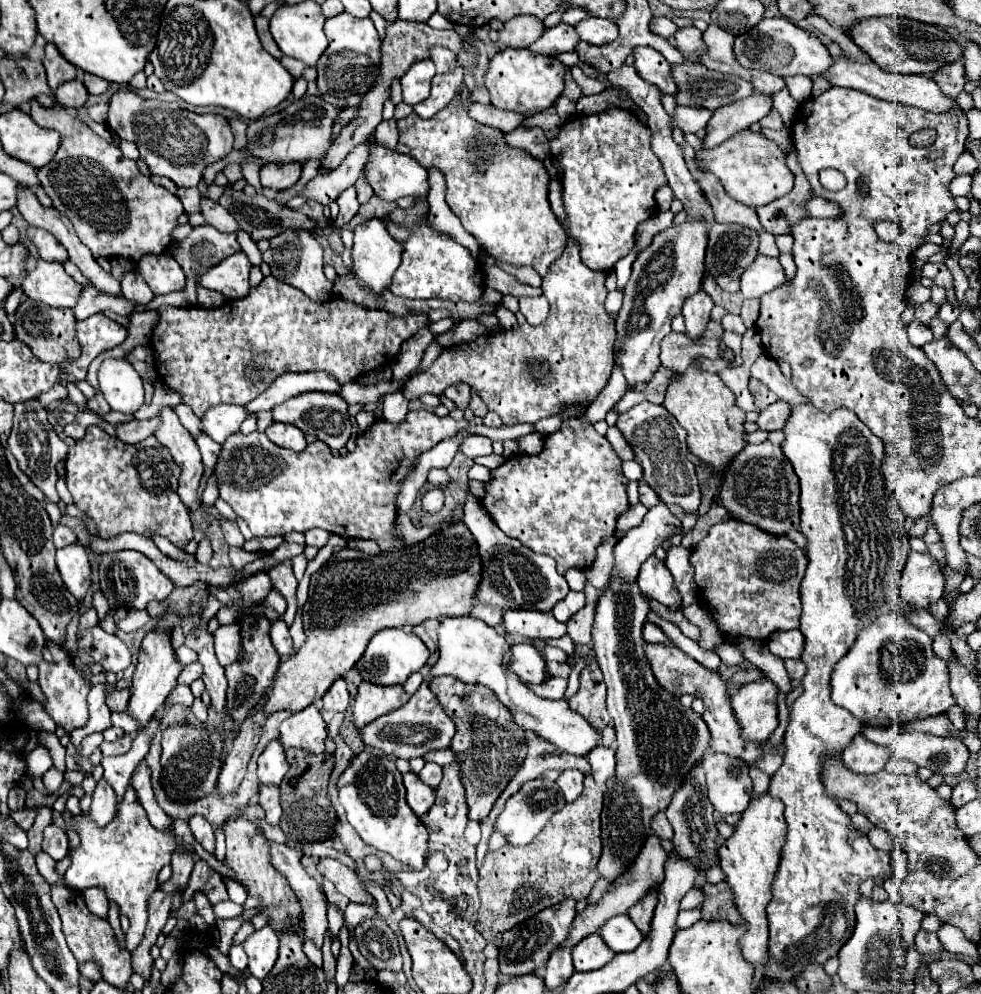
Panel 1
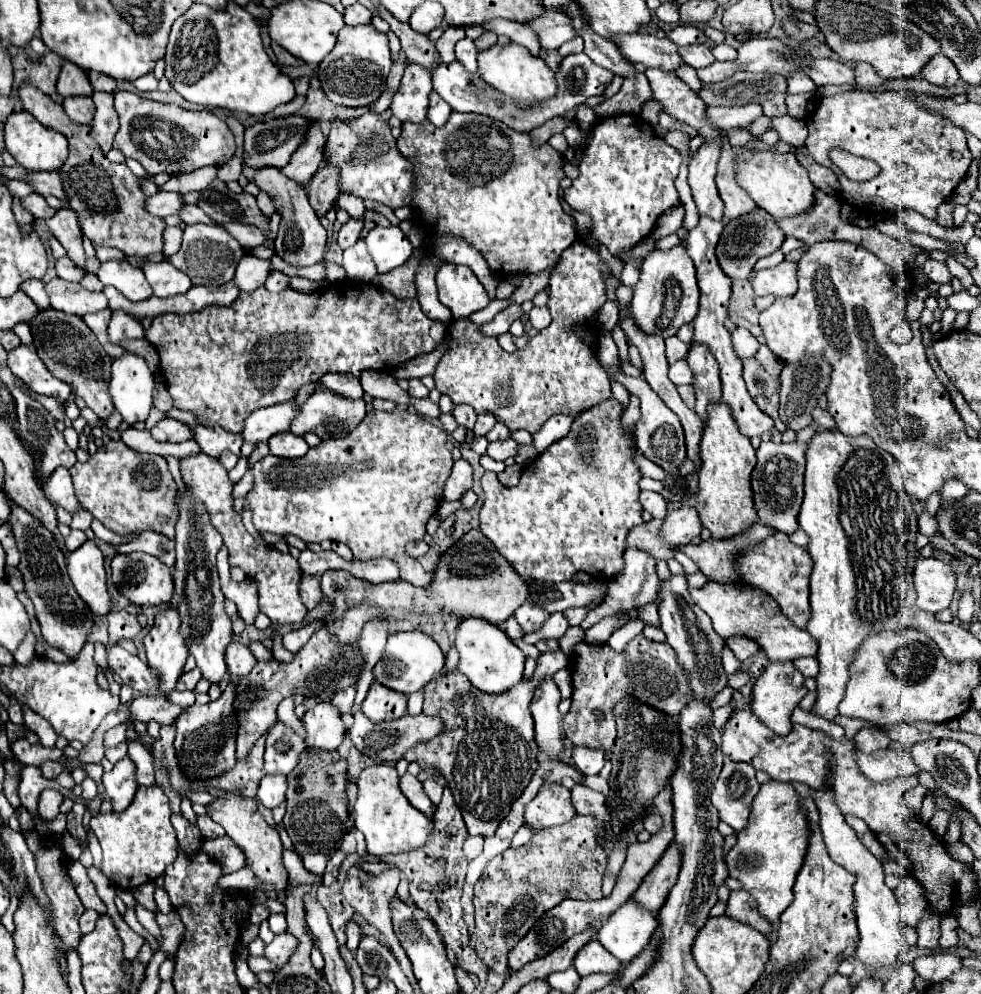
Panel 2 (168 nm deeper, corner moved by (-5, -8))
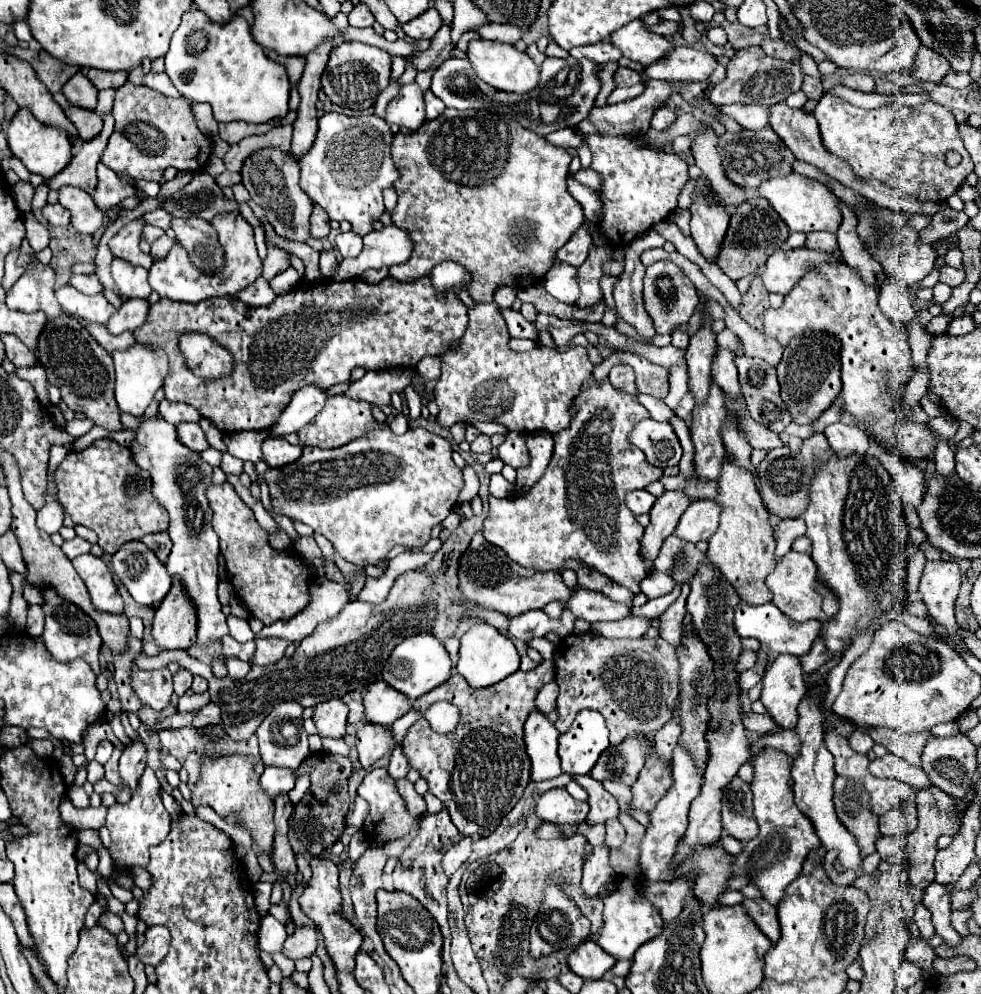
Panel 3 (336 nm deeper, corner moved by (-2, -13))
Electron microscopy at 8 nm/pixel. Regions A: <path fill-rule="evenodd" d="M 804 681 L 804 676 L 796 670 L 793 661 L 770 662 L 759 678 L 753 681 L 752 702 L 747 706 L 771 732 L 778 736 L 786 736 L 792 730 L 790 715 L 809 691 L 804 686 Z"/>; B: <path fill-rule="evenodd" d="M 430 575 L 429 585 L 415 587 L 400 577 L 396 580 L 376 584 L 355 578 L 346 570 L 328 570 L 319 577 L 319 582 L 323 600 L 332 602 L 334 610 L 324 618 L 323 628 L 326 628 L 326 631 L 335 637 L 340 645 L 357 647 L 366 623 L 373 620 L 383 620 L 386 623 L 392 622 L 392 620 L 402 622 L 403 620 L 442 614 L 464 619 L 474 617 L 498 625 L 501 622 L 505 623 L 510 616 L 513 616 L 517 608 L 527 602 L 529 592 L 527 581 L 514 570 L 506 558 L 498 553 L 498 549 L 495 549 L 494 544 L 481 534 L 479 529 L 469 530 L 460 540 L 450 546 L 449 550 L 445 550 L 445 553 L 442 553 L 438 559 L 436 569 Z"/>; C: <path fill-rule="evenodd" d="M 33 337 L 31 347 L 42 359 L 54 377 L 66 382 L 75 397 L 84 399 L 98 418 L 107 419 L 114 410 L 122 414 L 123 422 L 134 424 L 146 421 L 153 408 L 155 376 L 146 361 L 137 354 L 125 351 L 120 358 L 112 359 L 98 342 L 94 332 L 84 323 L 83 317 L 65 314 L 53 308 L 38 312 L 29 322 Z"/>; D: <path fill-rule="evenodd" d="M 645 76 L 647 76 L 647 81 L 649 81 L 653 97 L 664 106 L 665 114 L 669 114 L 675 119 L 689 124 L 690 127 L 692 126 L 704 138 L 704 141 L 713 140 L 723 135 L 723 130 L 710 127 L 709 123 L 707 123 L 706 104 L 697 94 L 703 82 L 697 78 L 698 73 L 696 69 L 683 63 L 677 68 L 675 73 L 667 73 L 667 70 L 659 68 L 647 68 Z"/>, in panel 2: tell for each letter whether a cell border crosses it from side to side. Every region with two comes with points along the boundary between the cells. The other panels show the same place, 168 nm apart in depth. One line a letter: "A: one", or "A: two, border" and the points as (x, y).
A: one
B: one
C: two, border (113, 359), (110, 364), (107, 391), (115, 409)
D: two, border (676, 72), (685, 82), (696, 93)

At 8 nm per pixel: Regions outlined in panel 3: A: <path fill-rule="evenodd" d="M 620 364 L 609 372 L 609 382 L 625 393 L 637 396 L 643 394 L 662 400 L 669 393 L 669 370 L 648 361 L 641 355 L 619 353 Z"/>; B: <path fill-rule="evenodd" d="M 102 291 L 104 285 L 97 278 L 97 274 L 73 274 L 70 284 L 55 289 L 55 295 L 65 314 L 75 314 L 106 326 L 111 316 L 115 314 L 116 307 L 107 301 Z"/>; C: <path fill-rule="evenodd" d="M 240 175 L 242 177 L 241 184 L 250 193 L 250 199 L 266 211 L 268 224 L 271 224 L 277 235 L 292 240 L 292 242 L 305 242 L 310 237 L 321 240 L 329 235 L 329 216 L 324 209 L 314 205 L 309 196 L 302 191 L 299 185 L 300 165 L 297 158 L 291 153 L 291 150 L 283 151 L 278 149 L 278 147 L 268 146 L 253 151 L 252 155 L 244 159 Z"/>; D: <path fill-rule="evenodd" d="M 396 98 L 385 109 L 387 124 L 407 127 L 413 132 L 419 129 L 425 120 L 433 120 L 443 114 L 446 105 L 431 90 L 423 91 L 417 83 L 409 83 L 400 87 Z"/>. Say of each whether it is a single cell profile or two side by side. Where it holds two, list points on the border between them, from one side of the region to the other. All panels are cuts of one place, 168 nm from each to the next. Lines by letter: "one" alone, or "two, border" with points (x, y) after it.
A: two, border (621, 363), (625, 362), (632, 368), (635, 377), (634, 385), (638, 393)
B: two, border (70, 285), (85, 294), (101, 293)
C: two, border (314, 205), (308, 220), (310, 236)
D: two, border (424, 92), (423, 102), (426, 119)

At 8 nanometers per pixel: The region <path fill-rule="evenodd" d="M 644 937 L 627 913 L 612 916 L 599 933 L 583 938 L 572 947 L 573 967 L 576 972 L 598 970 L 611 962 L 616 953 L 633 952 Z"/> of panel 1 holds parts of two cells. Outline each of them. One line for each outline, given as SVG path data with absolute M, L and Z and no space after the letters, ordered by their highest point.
M627 913L606 920L600 928L599 935L605 945L616 953L633 952L645 937Z
M599 933L583 938L579 944L572 947L572 961L576 972L598 970L611 962L616 952L605 945Z

